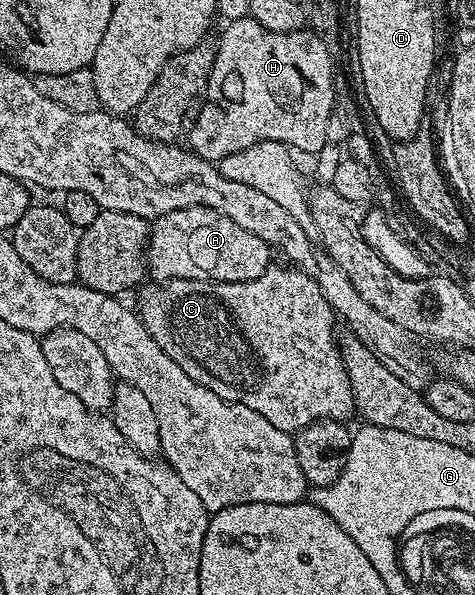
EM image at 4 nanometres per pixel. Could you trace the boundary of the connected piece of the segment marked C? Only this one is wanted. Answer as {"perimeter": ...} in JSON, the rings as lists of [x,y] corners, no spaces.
{"perimeter":[[[270,257],[263,264],[263,268],[255,272],[255,277],[246,282],[204,282],[194,278],[171,278],[168,282],[157,282],[152,285],[141,294],[141,306],[139,305],[141,322],[147,328],[147,332],[151,332],[155,344],[159,344],[159,348],[163,348],[163,352],[167,352],[167,356],[171,356],[171,360],[175,360],[175,364],[179,364],[179,368],[183,368],[183,372],[187,372],[187,376],[195,380],[195,384],[203,384],[203,388],[215,392],[215,396],[223,400],[238,402],[254,412],[259,412],[263,420],[271,420],[271,424],[275,424],[279,432],[290,436],[303,435],[309,429],[316,429],[319,425],[333,425],[348,431],[352,431],[353,426],[362,425],[363,419],[357,406],[350,373],[343,359],[341,338],[339,333],[337,334],[339,317],[333,310],[330,299],[326,297],[324,287],[321,287],[316,271],[310,264],[308,266],[297,258]]]}

